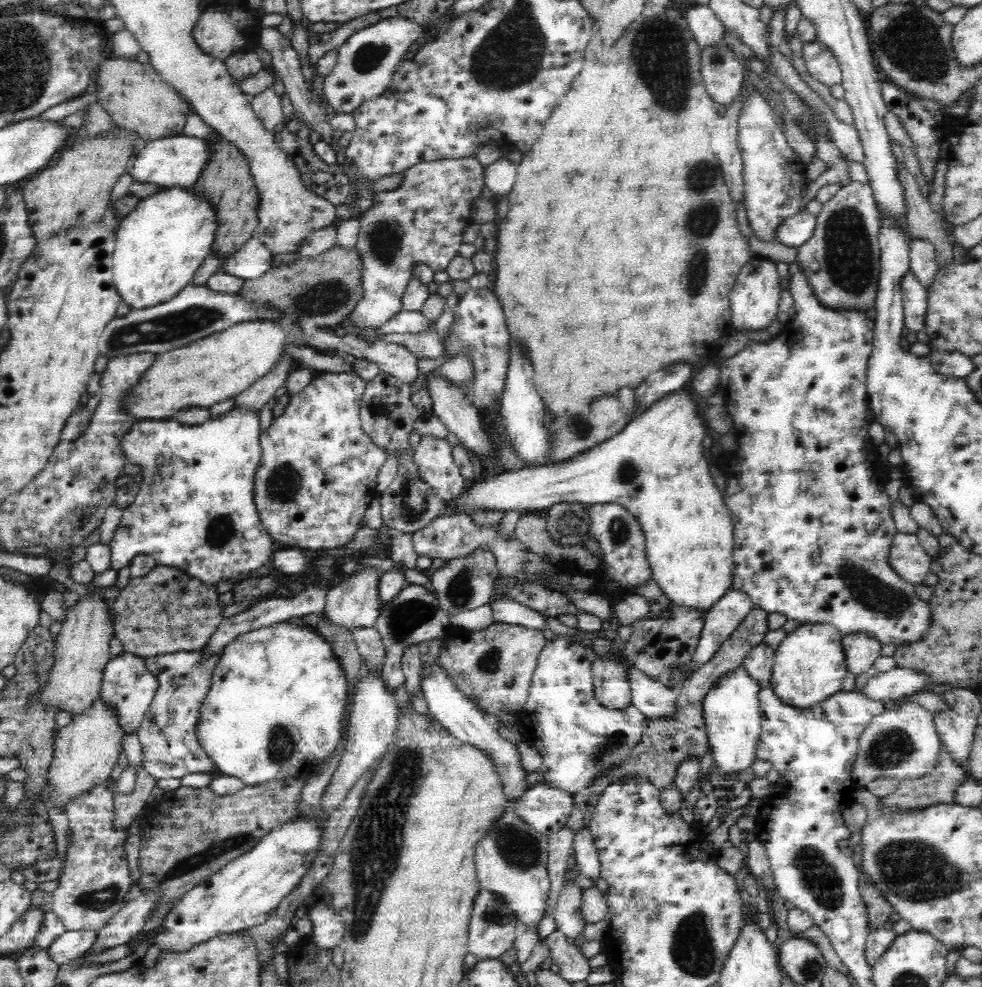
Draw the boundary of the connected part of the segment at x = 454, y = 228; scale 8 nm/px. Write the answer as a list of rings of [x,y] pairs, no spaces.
[[[474,157],[442,159],[431,163],[418,163],[404,171],[399,187],[376,193],[373,207],[360,218],[360,232],[355,246],[362,259],[362,282],[364,294],[356,309],[346,320],[356,330],[376,332],[384,323],[390,322],[403,309],[403,294],[410,282],[415,263],[427,264],[433,271],[446,270],[448,263],[459,252],[462,232],[473,221],[472,203],[481,196],[484,186],[484,167]]]

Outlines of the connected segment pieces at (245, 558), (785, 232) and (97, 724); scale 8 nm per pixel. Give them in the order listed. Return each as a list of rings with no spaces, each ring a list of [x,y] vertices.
[[[234,407],[226,414],[220,415],[215,419],[208,419],[201,425],[192,426],[180,424],[174,418],[138,420],[125,434],[124,440],[121,441],[121,452],[129,460],[130,464],[138,464],[138,466],[142,467],[141,474],[144,479],[139,485],[134,502],[123,510],[120,524],[114,533],[113,539],[110,541],[111,568],[119,571],[127,566],[129,561],[134,559],[136,555],[146,554],[153,556],[157,564],[180,569],[188,576],[191,576],[191,578],[200,580],[202,585],[215,586],[220,582],[242,582],[242,580],[248,579],[254,571],[268,566],[277,546],[275,540],[268,534],[268,531],[261,523],[255,501],[255,492],[253,491],[255,487],[255,474],[261,459],[260,436],[259,413],[253,408],[239,409]]]
[[[800,210],[794,216],[788,216],[775,228],[775,240],[786,246],[798,248],[812,236],[814,226],[816,217],[806,210]]]
[[[100,699],[93,701],[83,713],[72,716],[71,723],[58,731],[52,744],[52,760],[47,774],[50,803],[64,812],[62,806],[68,805],[78,794],[108,781],[118,754],[123,750],[124,735],[115,709]]]

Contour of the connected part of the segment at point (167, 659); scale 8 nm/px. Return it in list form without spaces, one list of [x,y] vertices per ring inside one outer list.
[[[206,645],[200,650],[143,658],[148,672],[159,680],[159,687],[156,688],[156,694],[136,733],[143,750],[142,768],[156,781],[170,778],[181,780],[182,777],[194,773],[217,774],[212,759],[200,746],[196,725],[200,720],[202,701],[209,691],[210,677],[225,646],[216,654],[207,654],[203,652]]]

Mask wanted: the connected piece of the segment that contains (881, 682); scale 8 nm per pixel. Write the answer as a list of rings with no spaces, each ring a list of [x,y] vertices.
[[[894,666],[886,672],[874,673],[861,692],[872,700],[886,703],[927,690],[930,683],[931,680],[922,671]]]

